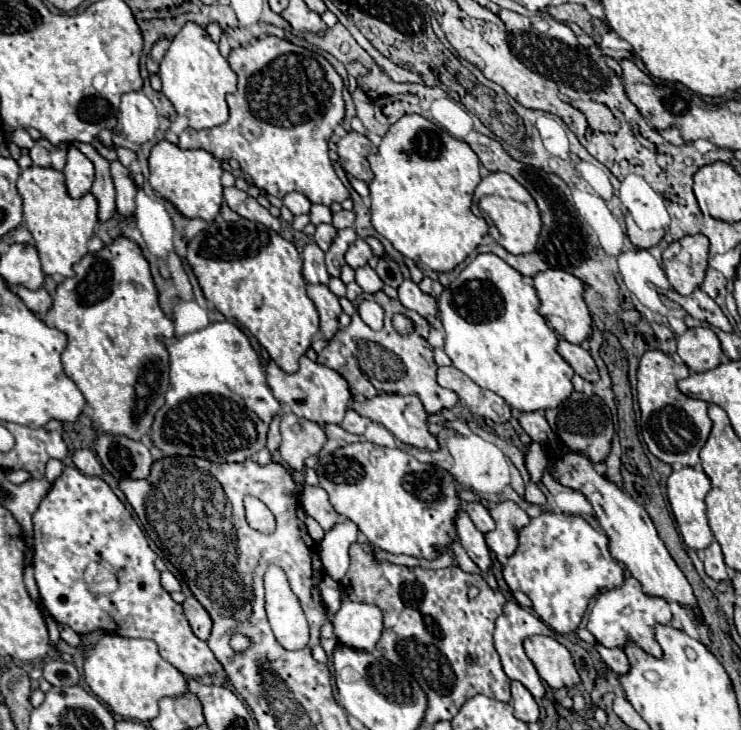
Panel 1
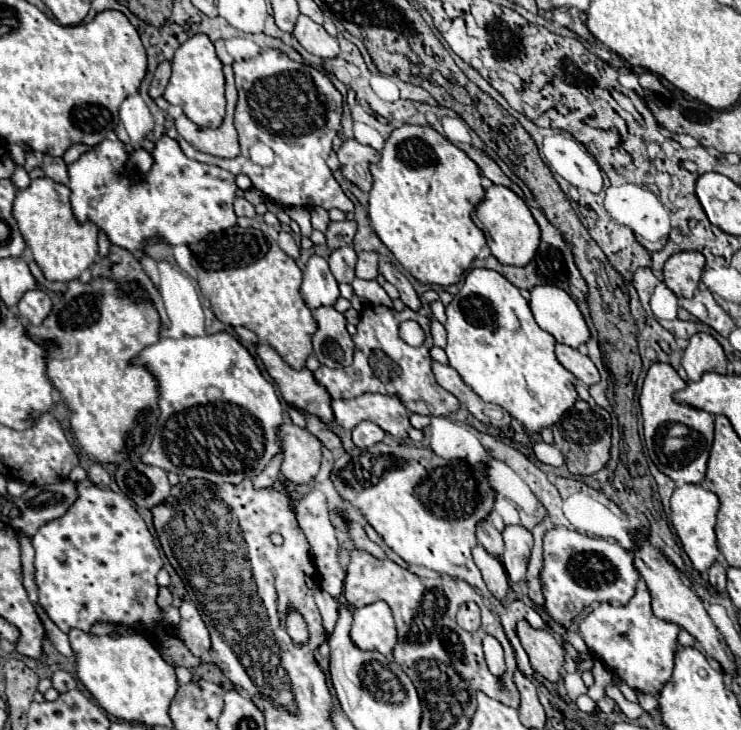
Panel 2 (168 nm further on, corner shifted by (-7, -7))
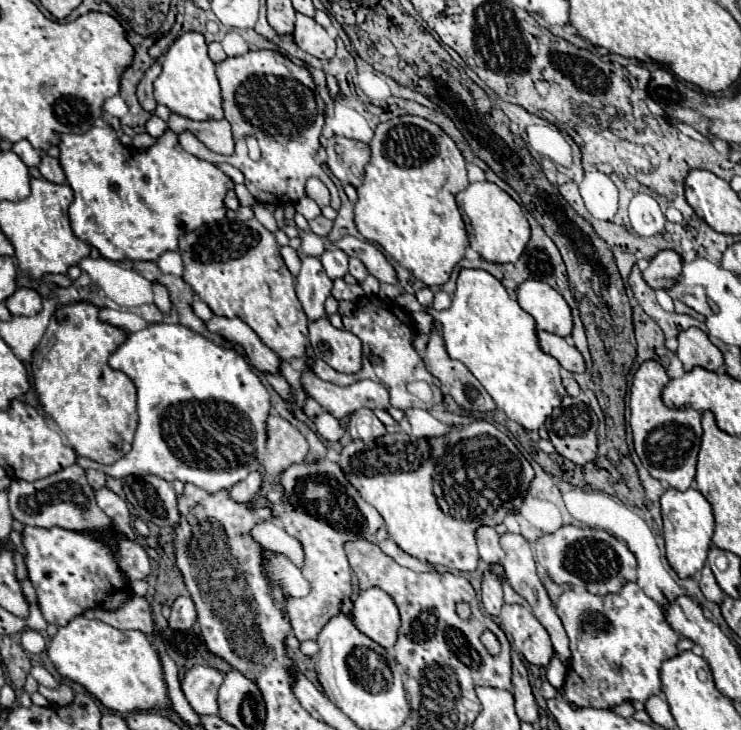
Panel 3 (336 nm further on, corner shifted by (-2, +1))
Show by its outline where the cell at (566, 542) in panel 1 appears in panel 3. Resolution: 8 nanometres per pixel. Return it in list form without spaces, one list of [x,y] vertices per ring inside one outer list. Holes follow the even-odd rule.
[[[562,525],[556,533],[542,535],[536,541],[536,561],[548,571],[554,583],[580,585],[594,595],[618,593],[624,583],[636,581],[634,553],[630,553],[626,543],[600,529]]]

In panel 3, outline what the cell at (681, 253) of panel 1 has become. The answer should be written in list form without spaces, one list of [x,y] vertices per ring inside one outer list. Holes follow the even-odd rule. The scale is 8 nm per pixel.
[[[670,249],[660,251],[642,275],[652,289],[670,289],[682,277],[682,255]]]

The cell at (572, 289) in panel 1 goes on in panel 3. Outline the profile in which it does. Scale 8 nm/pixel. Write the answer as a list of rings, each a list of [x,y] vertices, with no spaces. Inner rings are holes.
[[[524,281],[516,289],[516,299],[524,311],[528,311],[538,329],[568,337],[572,333],[572,311],[564,297],[542,281]]]

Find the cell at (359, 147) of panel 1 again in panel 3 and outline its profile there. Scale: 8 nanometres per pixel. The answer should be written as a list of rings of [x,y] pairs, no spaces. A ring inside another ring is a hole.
[[[330,137],[326,143],[330,171],[342,181],[354,187],[362,185],[364,167],[370,161],[370,145],[362,141],[354,141],[348,137]]]

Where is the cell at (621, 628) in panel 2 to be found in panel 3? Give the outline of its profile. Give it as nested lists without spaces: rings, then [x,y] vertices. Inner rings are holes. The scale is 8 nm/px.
[[[626,583],[616,595],[592,595],[586,589],[566,591],[558,601],[558,617],[570,637],[570,667],[564,683],[566,699],[578,707],[596,707],[610,709],[622,701],[640,701],[644,703],[650,695],[660,695],[660,667],[662,661],[678,655],[676,643],[678,633],[666,623],[662,607],[650,599],[636,583]]]

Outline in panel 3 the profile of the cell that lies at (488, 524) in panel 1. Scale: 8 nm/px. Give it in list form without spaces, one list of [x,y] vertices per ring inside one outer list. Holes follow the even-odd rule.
[[[480,525],[476,529],[476,541],[478,541],[478,551],[480,551],[480,557],[488,563],[488,565],[496,565],[500,563],[502,559],[502,547],[498,543],[500,535],[488,527],[488,525]]]

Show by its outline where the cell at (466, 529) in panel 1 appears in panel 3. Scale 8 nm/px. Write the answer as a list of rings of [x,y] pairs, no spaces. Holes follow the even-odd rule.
[[[488,569],[484,571],[484,579],[482,579],[482,607],[488,615],[498,615],[500,609],[504,605],[502,599],[502,579],[496,571]]]

